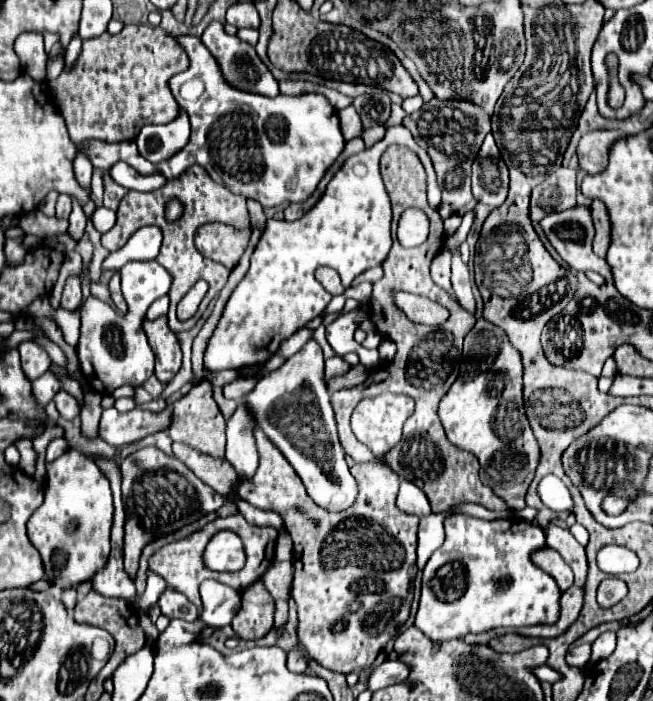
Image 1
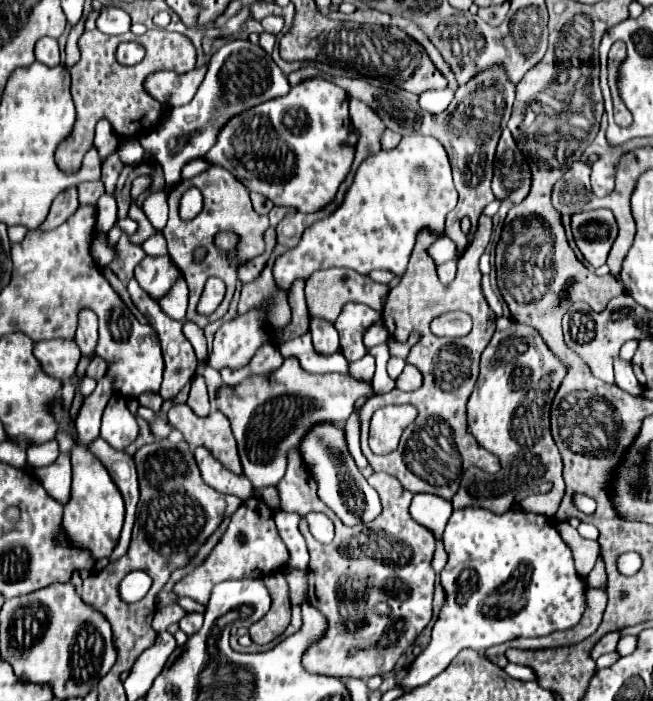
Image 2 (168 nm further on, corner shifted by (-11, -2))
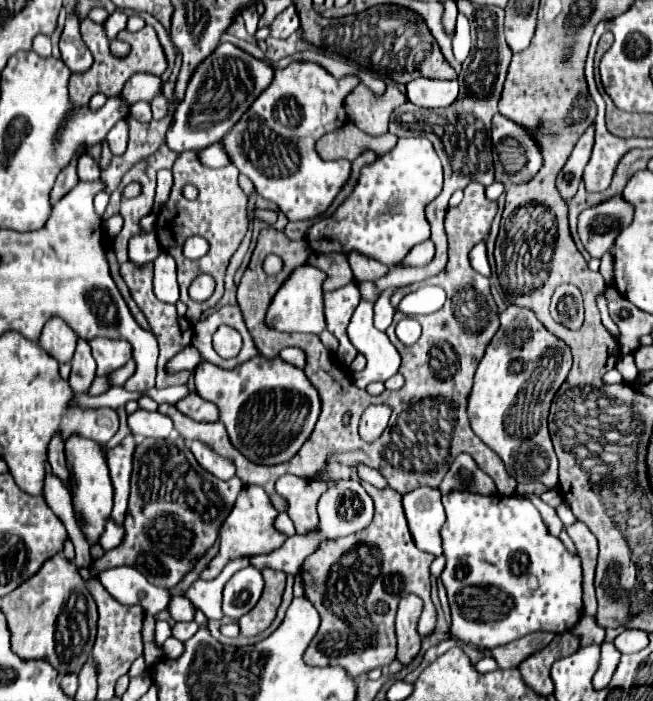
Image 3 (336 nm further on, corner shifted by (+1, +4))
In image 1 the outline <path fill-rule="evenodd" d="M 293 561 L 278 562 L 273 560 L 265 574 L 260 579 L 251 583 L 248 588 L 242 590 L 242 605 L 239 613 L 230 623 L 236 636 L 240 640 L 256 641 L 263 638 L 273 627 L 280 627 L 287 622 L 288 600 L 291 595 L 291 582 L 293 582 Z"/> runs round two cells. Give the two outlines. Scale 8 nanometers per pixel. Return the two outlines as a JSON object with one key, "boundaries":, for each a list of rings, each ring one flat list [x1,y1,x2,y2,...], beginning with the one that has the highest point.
{"boundaries":[[[273,560,265,574,262,574,265,589,270,592,276,604,274,627,280,627,287,622,288,600,291,595,291,582,293,582,293,561,278,562]],[[257,579,241,591,242,605,230,623,240,640,256,641,267,635,274,627,276,604,263,579]]]}

